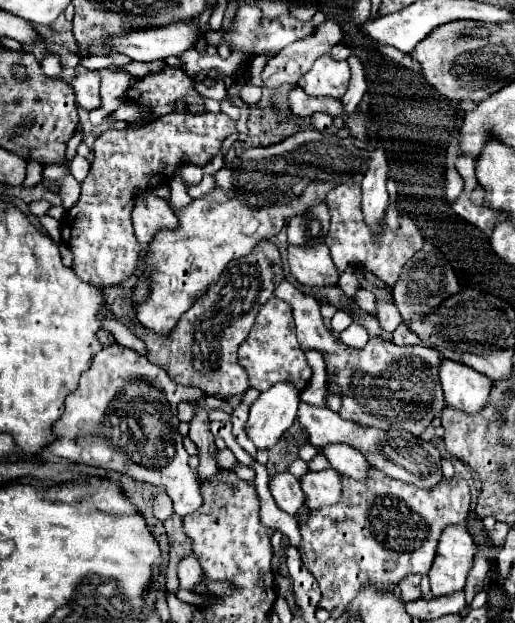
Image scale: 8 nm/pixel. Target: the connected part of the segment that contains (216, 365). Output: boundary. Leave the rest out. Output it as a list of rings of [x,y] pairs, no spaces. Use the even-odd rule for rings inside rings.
[[[262,240],[248,256],[242,256],[226,266],[218,282],[182,314],[170,334],[158,334],[140,324],[126,326],[146,344],[148,360],[162,366],[174,382],[200,388],[206,394],[220,398],[242,396],[250,386],[248,374],[238,362],[238,346],[250,332],[258,310],[274,296],[274,286],[284,280],[278,248],[272,242]]]

